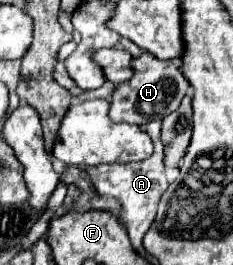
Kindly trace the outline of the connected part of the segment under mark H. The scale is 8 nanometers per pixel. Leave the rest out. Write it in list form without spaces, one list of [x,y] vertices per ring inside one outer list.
[[[144,52],[142,56],[132,60],[132,78],[124,84],[118,84],[112,92],[112,100],[110,100],[110,112],[108,116],[116,122],[128,122],[128,124],[136,124],[140,128],[144,128],[148,122],[152,122],[152,118],[164,118],[170,112],[174,112],[186,90],[188,90],[188,82],[184,80],[182,72],[178,68],[174,68],[174,62],[164,62],[164,60],[156,60],[156,56]]]

